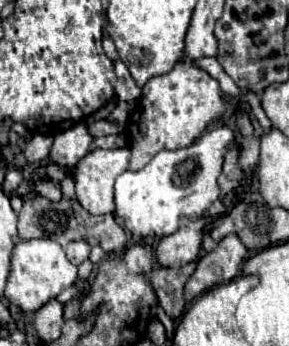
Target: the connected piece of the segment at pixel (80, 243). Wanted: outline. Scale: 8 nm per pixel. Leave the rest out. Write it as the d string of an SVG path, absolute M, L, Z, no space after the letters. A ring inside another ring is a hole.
M75 240L75 242L71 242L71 244L67 244L67 258L77 266L77 264L81 264L83 260L87 260L89 258L89 244L85 242L85 240Z

